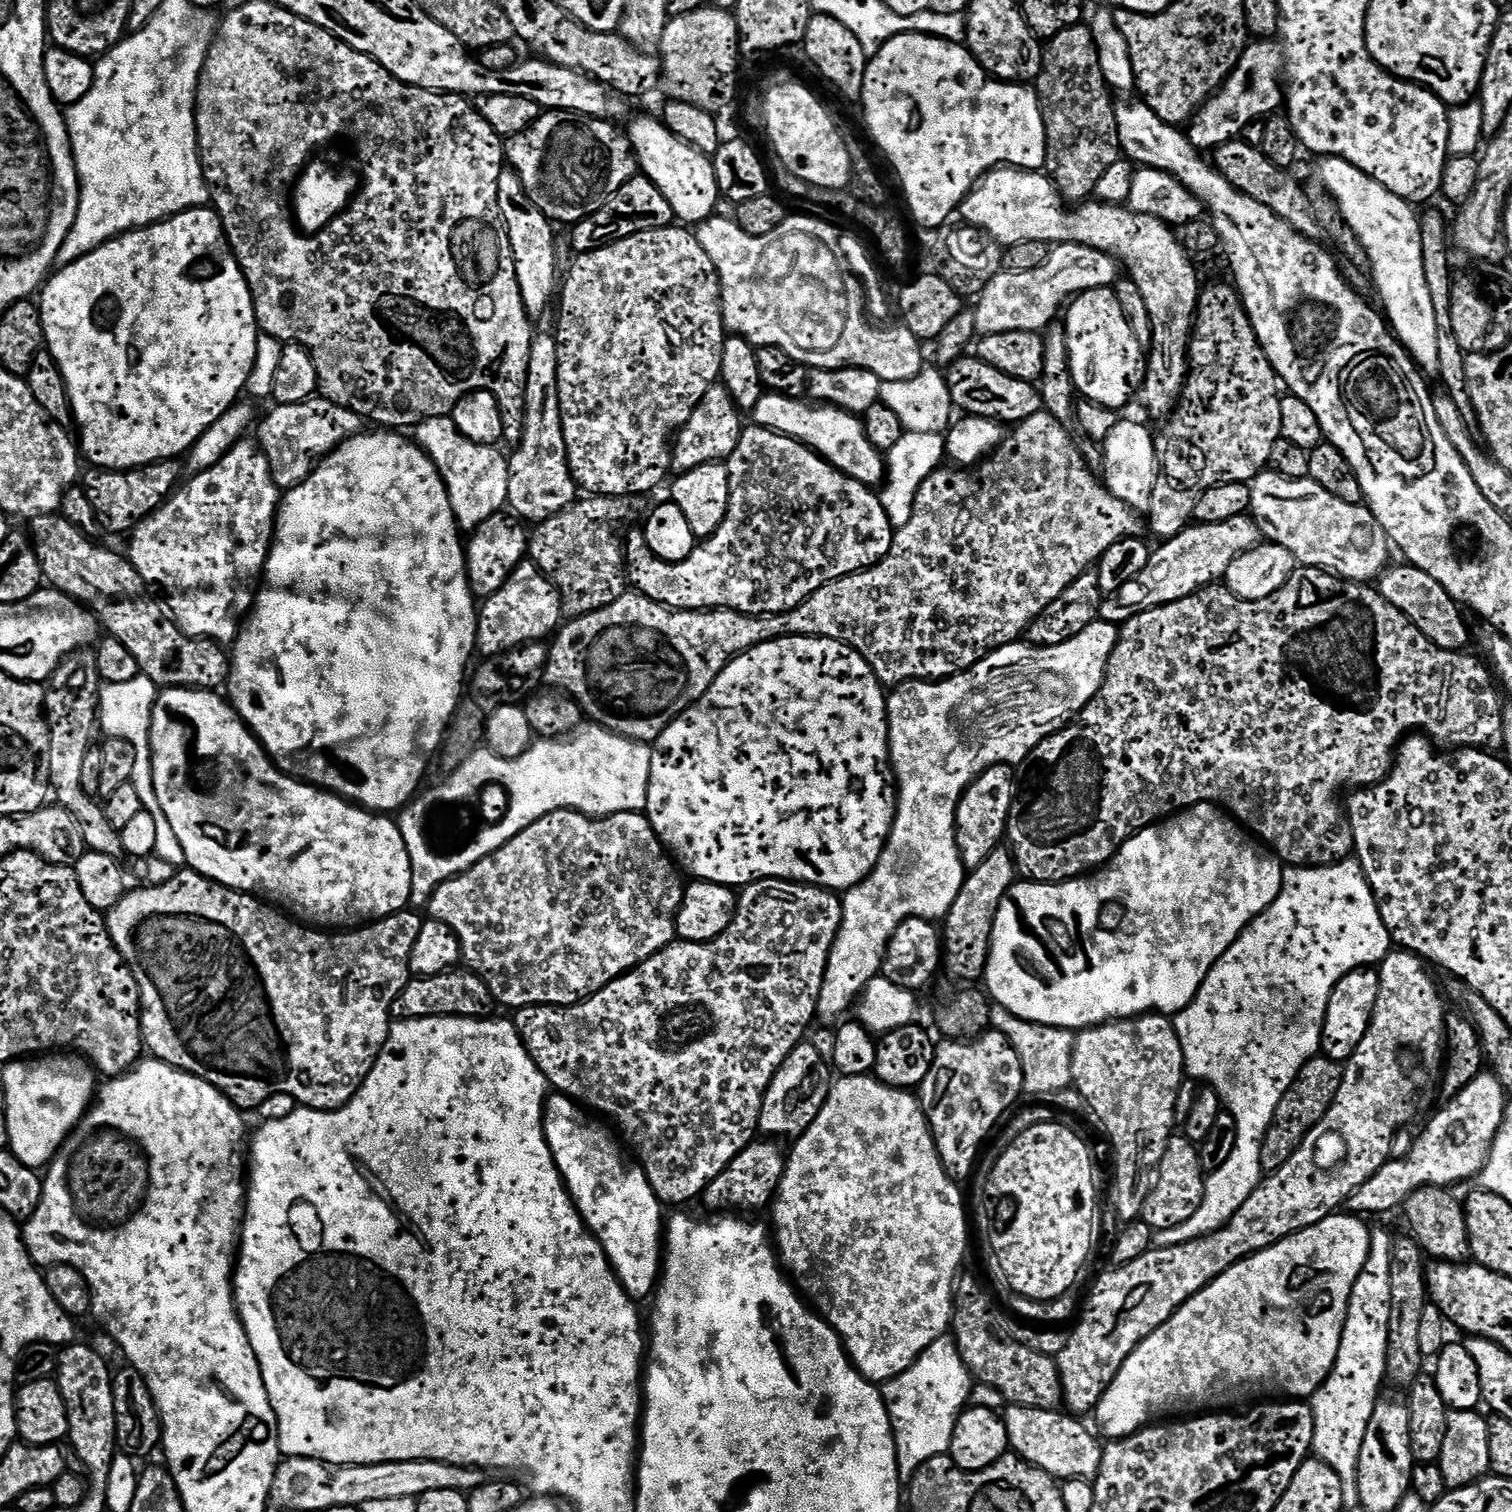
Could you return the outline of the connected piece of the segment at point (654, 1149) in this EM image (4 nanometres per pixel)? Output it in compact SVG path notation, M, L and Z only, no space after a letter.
M756 880L753 884L747 885L739 893L736 902L736 913L732 915L730 926L726 926L726 930L718 938L707 940L705 944L690 944L687 942L673 942L667 948L663 948L658 954L654 954L650 958L642 961L637 968L633 968L631 972L625 972L623 976L612 980L602 990L598 990L592 996L581 999L578 1004L569 1004L567 1006L537 1006L535 1008L521 1008L515 1013L514 1023L516 1029L520 1032L520 1039L528 1047L530 1058L534 1058L534 1062L538 1066L538 1070L542 1070L542 1074L548 1079L549 1085L557 1093L569 1096L570 1099L576 1101L577 1104L583 1106L585 1109L593 1110L597 1108L600 1112L605 1112L614 1123L620 1127L619 1135L625 1136L628 1139L627 1147L633 1148L636 1151L635 1159L638 1161L641 1168L643 1168L646 1178L650 1182L650 1186L654 1190L654 1194L660 1200L661 1205L668 1206L668 1204L680 1204L676 1206L688 1206L692 1199L703 1197L704 1191L707 1190L708 1184L714 1182L714 1178L718 1178L718 1174L722 1174L722 1170L726 1170L726 1166L730 1166L730 1162L734 1162L734 1158L738 1158L738 1154L742 1154L742 1150L747 1144L752 1143L757 1139L758 1129L760 1126L760 1111L762 1110L762 1098L766 1094L766 1090L770 1086L770 1082L774 1078L774 1074L778 1070L778 1066L782 1066L782 1062L789 1054L794 1051L797 1044L805 1039L804 1031L808 1028L808 1023L811 1022L812 1016L817 1015L816 1003L820 997L822 990L822 982L826 974L826 962L830 958L830 950L834 946L834 938L840 929L842 922L842 900L837 893L826 889L817 888L814 884L801 884L794 880Z

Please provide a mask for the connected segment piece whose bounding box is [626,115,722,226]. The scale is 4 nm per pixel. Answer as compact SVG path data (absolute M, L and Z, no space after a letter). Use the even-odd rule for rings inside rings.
M640 116L626 128L639 171L654 182L662 194L666 194L666 202L670 202L677 221L688 226L699 226L714 215L716 203L722 200L713 161L708 154L672 133L663 120L652 116Z

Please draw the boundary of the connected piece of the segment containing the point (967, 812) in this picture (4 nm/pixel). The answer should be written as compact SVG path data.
M1011 764L990 766L972 781L971 786L960 795L956 811L956 845L965 869L982 866L990 850L1001 847L1008 831L1008 815L1016 801L1018 776Z

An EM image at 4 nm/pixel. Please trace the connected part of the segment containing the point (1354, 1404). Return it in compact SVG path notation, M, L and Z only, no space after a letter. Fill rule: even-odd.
M1378 1230L1372 1232L1370 1254L1366 1258L1366 1266L1362 1266L1362 1274L1358 1274L1358 1282L1354 1282L1352 1293L1348 1299L1348 1313L1344 1315L1342 1342L1338 1346L1338 1358L1326 1378L1326 1382L1310 1398L1314 1414L1314 1438L1312 1452L1315 1459L1321 1460L1342 1482L1344 1507L1351 1510L1359 1505L1360 1495L1356 1479L1358 1478L1358 1458L1362 1454L1362 1438L1366 1438L1366 1426L1370 1426L1370 1414L1374 1414L1376 1405L1381 1399L1380 1383L1386 1380L1386 1354L1388 1353L1388 1327L1390 1326L1390 1262L1392 1261L1391 1235L1387 1236Z

